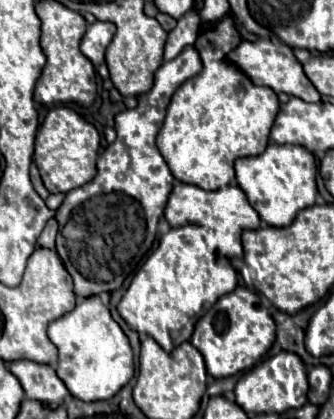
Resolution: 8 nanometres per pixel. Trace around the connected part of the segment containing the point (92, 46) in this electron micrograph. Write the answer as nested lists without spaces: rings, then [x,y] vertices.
[[[95,22],[87,28],[81,42],[81,52],[87,60],[91,60],[93,66],[99,66],[105,60],[105,50],[113,40],[113,34],[115,26],[109,22]]]

